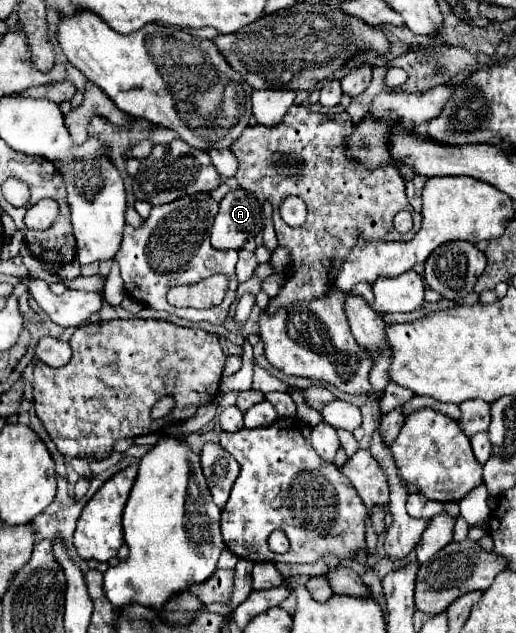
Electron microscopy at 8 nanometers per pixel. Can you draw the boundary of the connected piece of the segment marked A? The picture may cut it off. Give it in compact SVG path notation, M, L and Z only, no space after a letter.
M233 190L219 204L211 246L217 250L241 250L247 238L259 234L261 228L261 202L247 190Z

